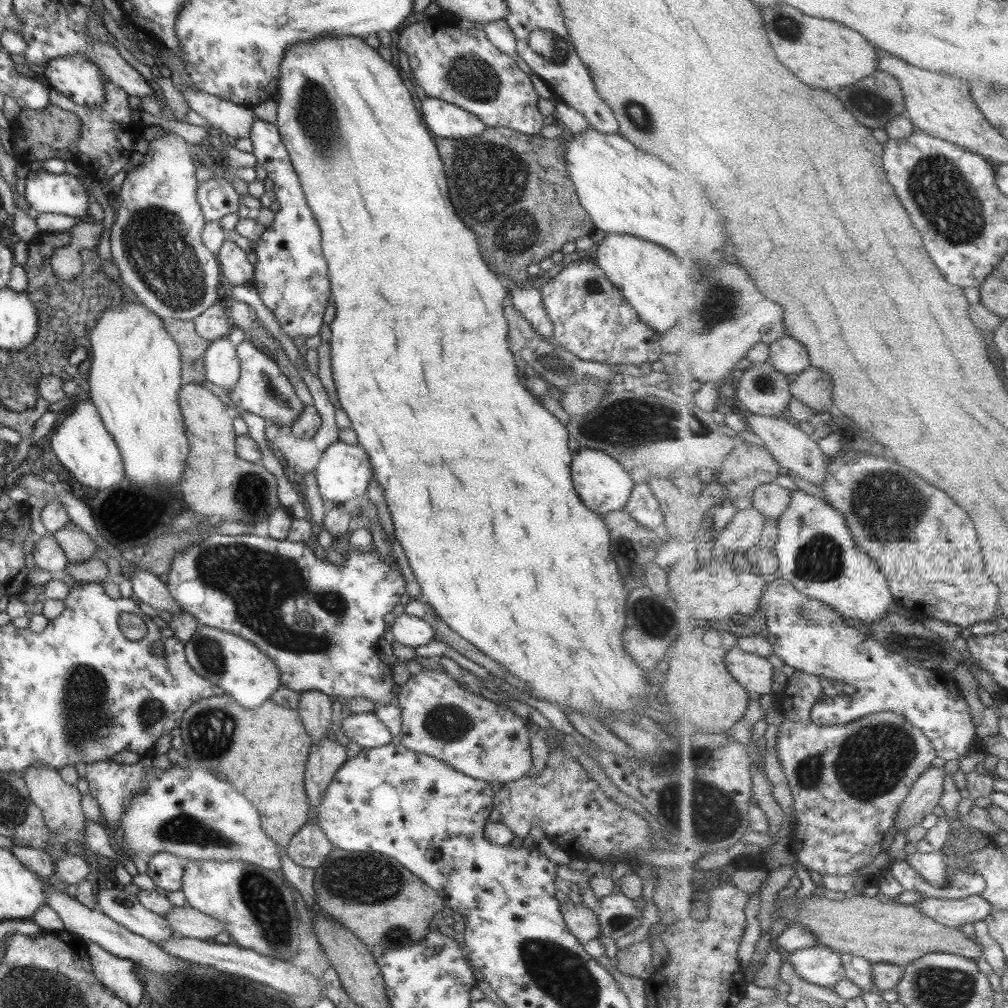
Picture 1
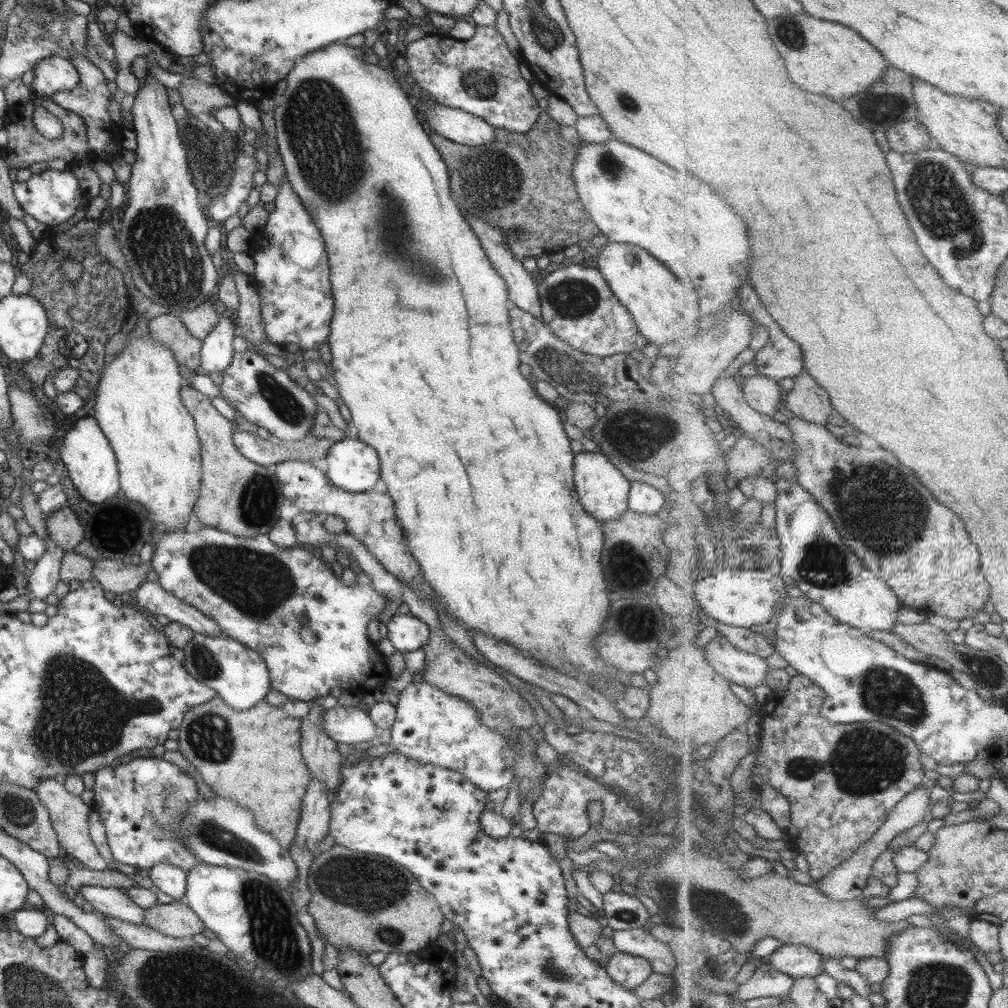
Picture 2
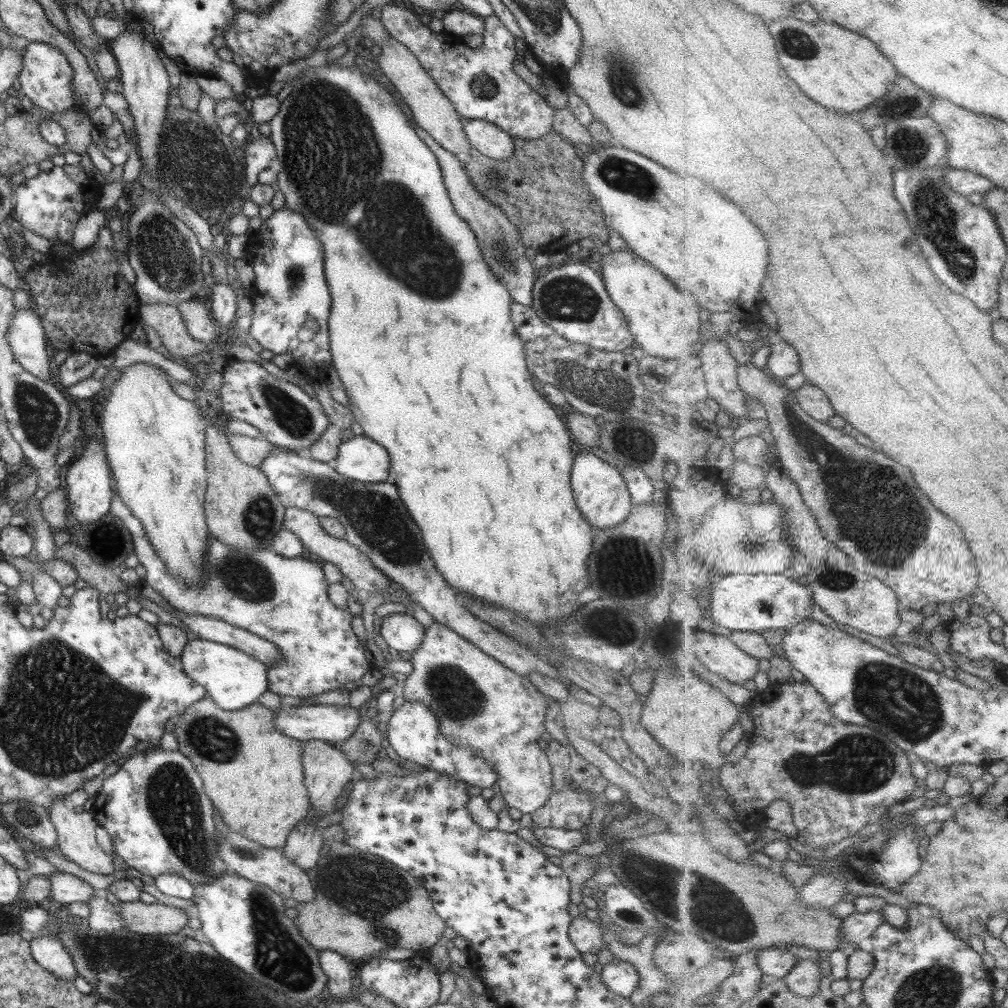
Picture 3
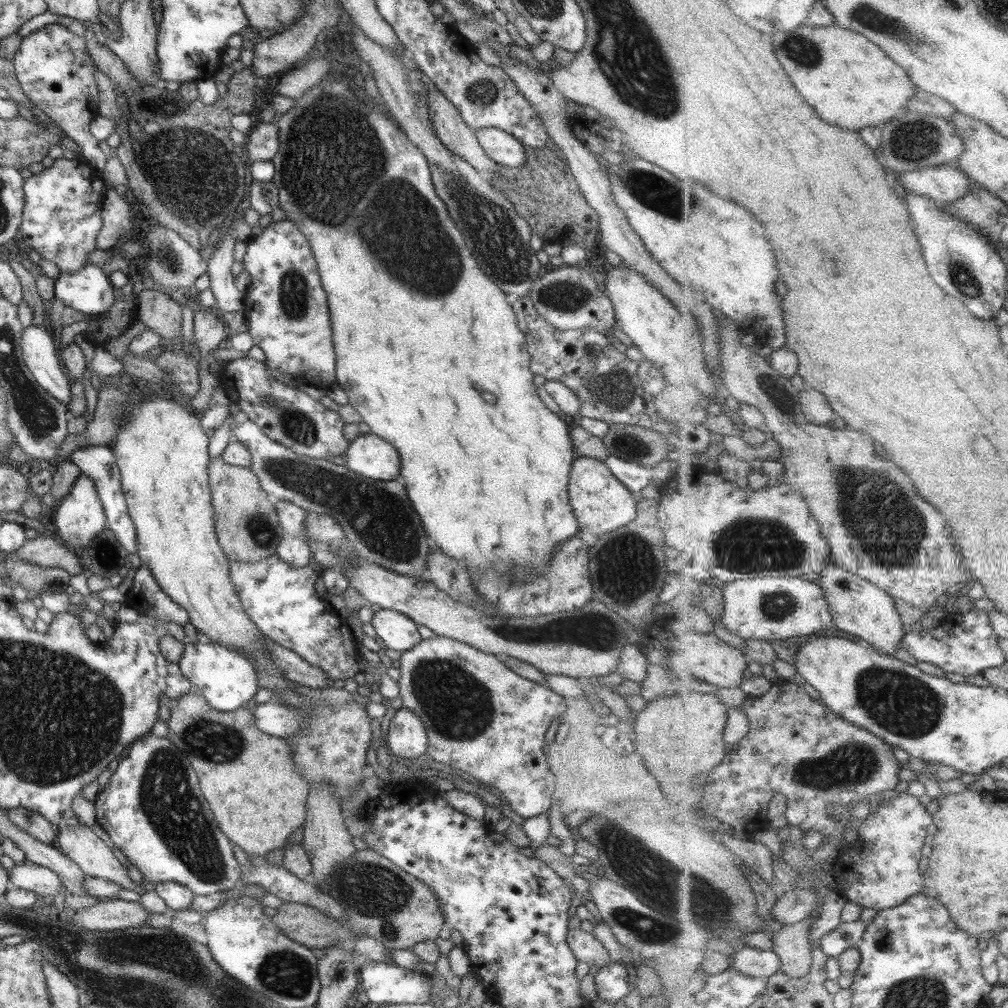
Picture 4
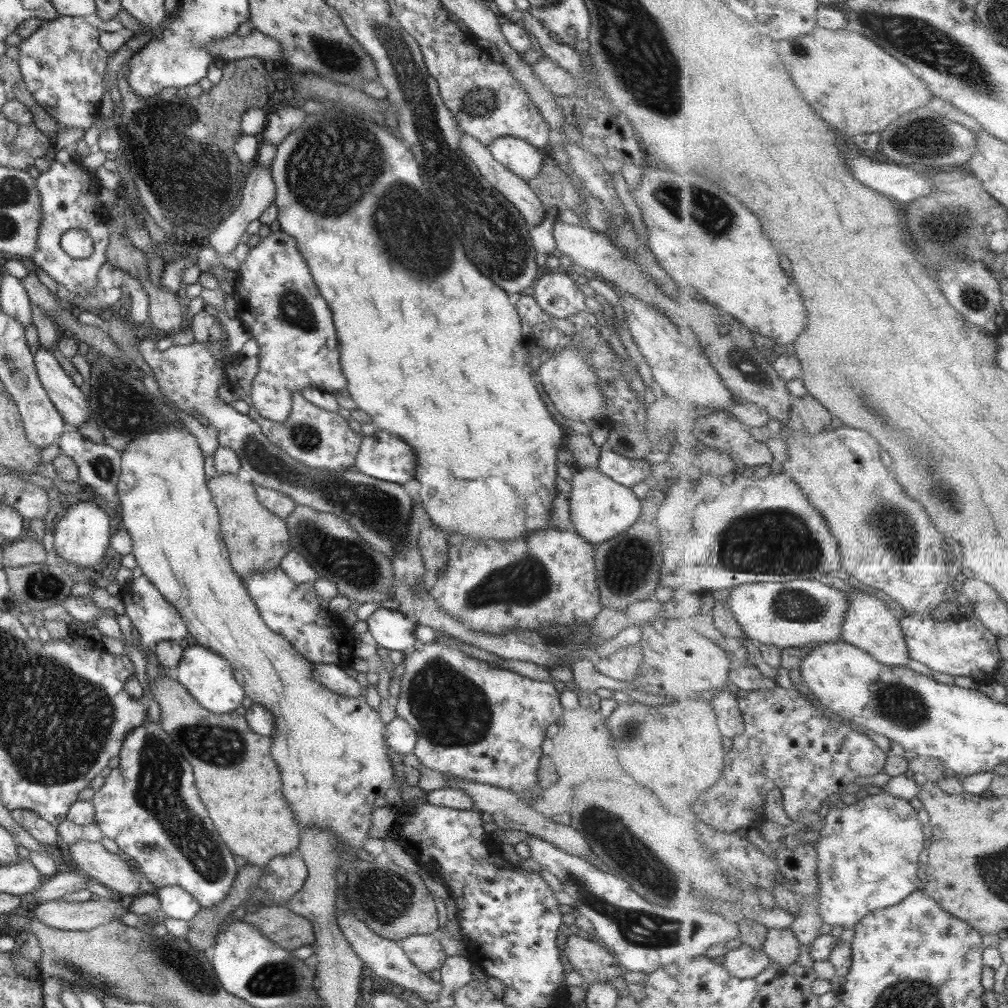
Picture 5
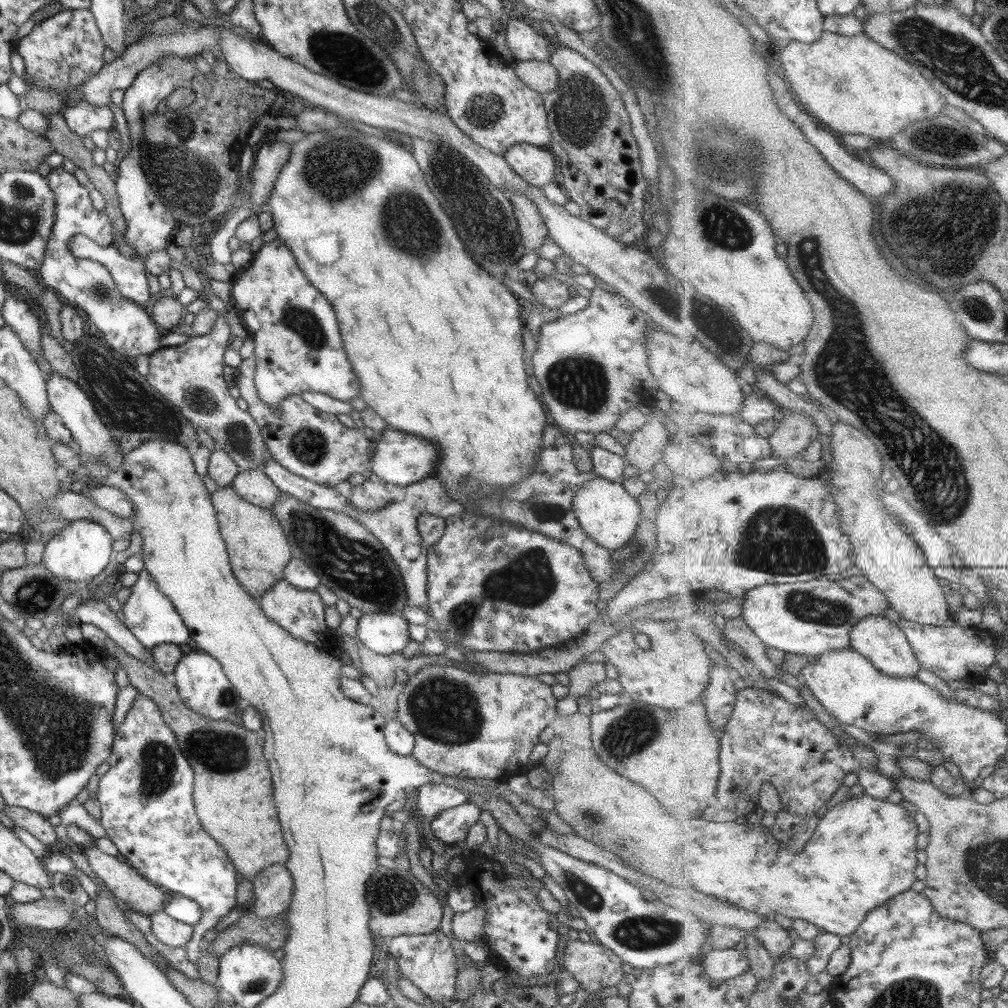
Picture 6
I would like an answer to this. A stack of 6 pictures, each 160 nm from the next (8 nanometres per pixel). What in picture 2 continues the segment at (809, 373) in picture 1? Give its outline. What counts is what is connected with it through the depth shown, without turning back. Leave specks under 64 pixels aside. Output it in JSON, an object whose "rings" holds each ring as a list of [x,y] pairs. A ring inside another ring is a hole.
{"rings":[[[803,372],[794,378],[794,387],[785,393],[784,405],[795,416],[803,417],[806,421],[820,425],[829,424],[829,418],[837,413],[836,409],[832,406],[830,394],[807,372]]]}

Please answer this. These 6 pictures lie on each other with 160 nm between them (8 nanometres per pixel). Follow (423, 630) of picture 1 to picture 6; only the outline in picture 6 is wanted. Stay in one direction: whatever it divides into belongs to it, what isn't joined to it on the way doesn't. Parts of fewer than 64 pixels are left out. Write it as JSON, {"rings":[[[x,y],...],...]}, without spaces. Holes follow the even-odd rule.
{"rings":[[[362,614],[356,634],[359,644],[383,656],[402,653],[410,640],[408,623],[399,614]]]}

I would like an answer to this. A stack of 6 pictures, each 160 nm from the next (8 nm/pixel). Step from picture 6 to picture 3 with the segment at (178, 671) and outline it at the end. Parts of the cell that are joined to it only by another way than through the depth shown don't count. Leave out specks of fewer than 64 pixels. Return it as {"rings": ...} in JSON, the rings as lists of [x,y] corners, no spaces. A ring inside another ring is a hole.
{"rings":[[[190,639],[179,658],[183,673],[199,684],[215,706],[225,711],[238,711],[257,701],[267,688],[266,666],[231,646],[203,639]]]}

